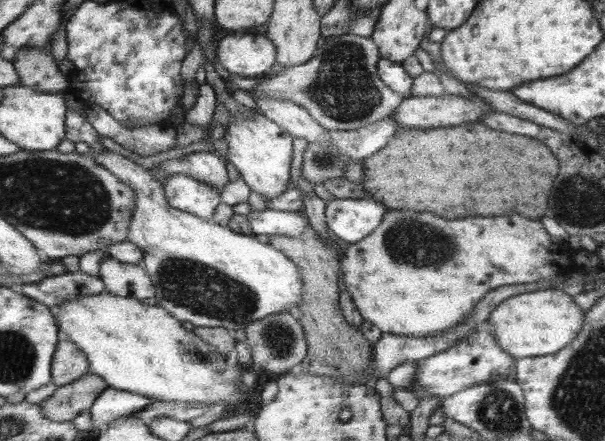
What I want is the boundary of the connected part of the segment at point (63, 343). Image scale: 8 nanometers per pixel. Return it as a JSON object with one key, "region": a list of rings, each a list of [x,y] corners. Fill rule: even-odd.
{"region":[[[60,337],[56,344],[49,371],[51,372],[52,382],[58,387],[68,385],[68,383],[82,378],[89,374],[89,372],[91,372],[91,374],[95,374],[91,371],[90,363],[85,353],[83,353],[83,351],[81,351],[81,349],[77,347],[73,341],[69,341],[64,337]]]}

